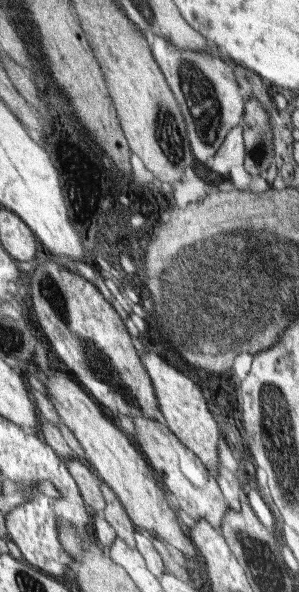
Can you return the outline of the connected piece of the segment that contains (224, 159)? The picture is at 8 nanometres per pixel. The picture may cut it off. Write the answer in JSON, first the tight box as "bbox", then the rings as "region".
{"bbox":[204,123,245,176],"region":[[[240,123],[230,130],[222,142],[221,148],[219,148],[214,157],[204,165],[219,175],[229,176],[229,170],[231,170],[233,166],[241,166],[244,164],[245,155],[243,126]]]}

